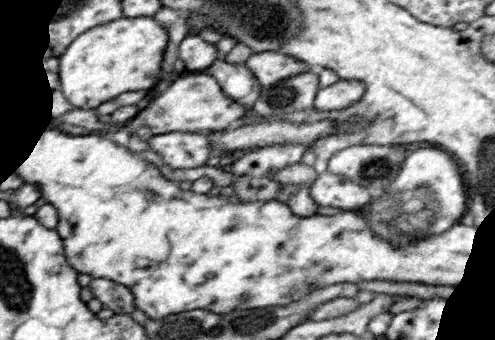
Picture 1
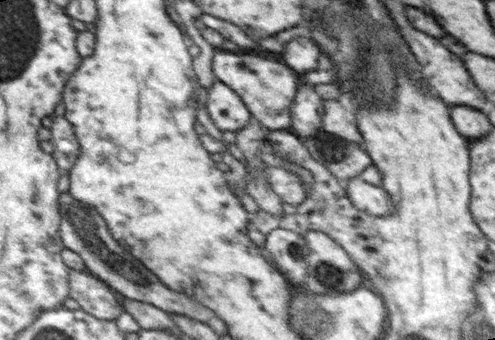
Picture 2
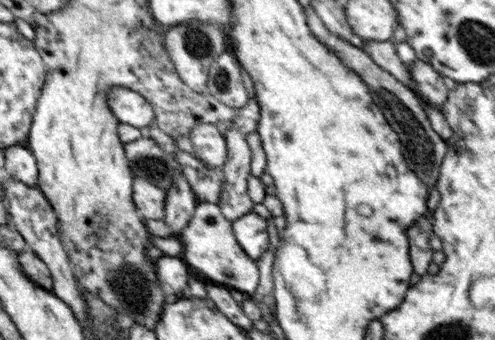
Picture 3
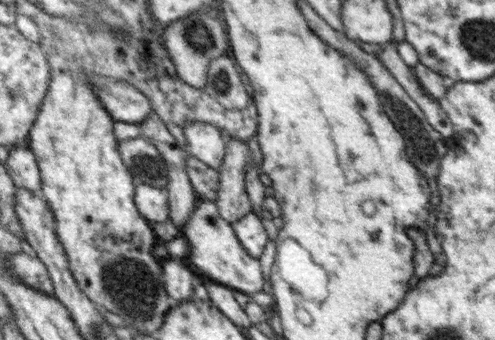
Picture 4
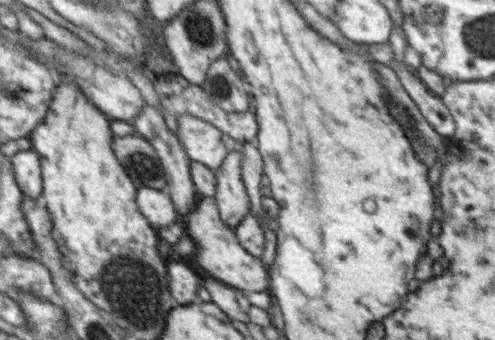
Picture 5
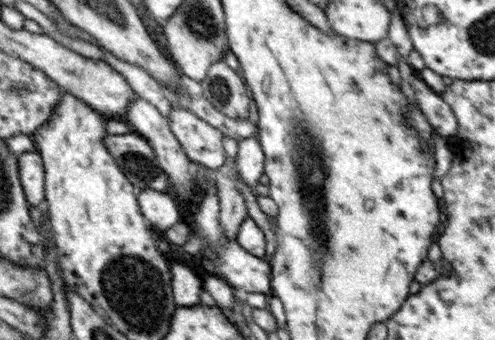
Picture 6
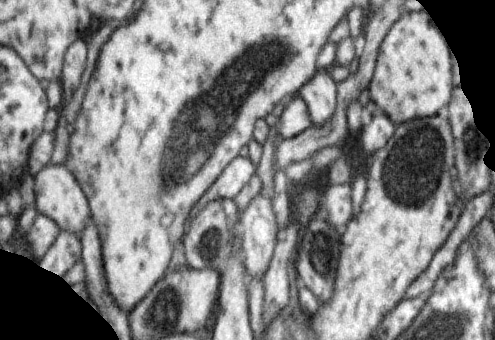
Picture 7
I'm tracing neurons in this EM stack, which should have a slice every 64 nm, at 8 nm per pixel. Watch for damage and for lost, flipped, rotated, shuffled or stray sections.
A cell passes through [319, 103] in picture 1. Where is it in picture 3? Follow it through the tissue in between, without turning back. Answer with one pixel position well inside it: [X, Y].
[130, 107]

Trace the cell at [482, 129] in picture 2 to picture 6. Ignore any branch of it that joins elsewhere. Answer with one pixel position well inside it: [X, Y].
[31, 169]

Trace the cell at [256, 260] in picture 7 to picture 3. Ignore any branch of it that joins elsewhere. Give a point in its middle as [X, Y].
[209, 145]

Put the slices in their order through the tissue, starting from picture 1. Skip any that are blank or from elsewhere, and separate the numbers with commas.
1, 2, 3, 4, 5, 6, 7

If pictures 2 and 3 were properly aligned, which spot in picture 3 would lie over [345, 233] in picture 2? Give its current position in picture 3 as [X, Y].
[169, 85]

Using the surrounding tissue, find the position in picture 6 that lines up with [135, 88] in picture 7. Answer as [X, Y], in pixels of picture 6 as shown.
[384, 144]

